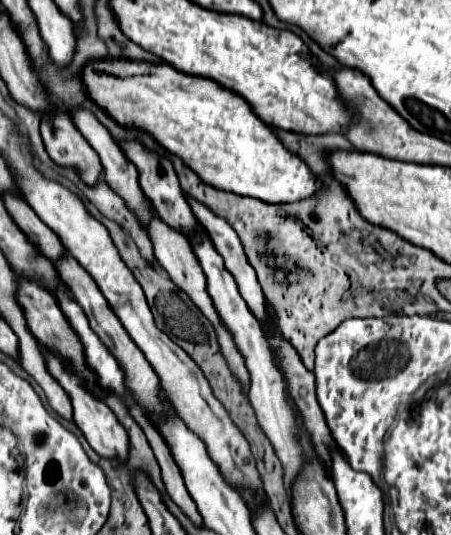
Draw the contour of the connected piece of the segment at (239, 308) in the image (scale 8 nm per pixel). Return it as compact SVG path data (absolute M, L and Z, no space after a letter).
M193 231L191 233L193 241L193 251L203 267L203 273L207 277L207 293L213 299L213 305L221 317L221 323L225 325L225 329L231 333L239 353L245 359L247 371L251 375L251 387L249 387L249 399L251 405L255 409L255 415L259 419L261 429L265 431L265 435L269 437L269 441L275 447L277 457L283 463L285 469L285 483L287 483L287 491L289 491L289 483L293 483L293 475L297 475L297 467L301 467L301 451L297 451L297 427L293 423L293 411L289 411L289 405L285 403L285 381L281 371L277 371L275 363L273 363L273 355L269 349L269 343L261 331L261 323L257 321L257 317L249 311L245 299L239 293L239 287L235 283L235 277L227 271L223 257L215 251L209 235L205 231Z

